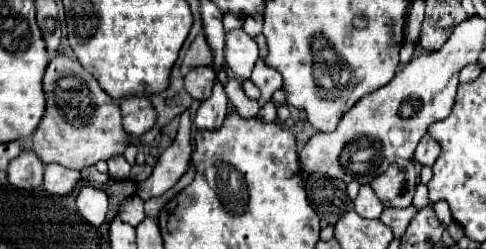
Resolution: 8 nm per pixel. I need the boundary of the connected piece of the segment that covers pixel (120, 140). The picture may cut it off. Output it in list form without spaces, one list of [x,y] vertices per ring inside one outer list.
[[[56,54],[44,74],[46,112],[32,134],[32,150],[44,164],[62,164],[82,170],[100,160],[122,156],[130,144],[130,134],[122,126],[120,106],[98,86],[96,78],[82,68],[76,58]]]

